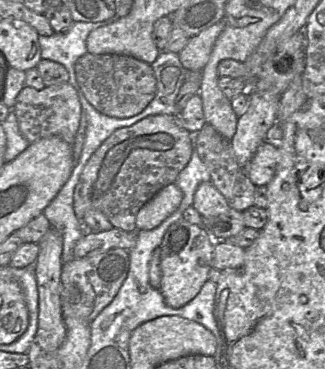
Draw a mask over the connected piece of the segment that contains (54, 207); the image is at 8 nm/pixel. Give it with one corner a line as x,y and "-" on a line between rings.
79,158
68,181
43,211
52,228
62,235
63,263
74,259
74,247
83,236
81,222
75,216
73,207
74,190
82,173
79,172
78,161

